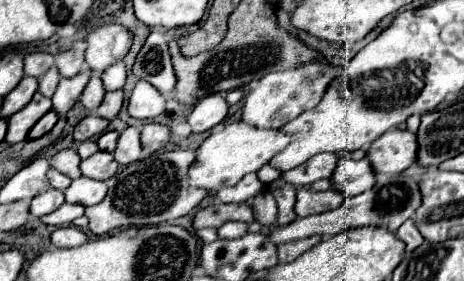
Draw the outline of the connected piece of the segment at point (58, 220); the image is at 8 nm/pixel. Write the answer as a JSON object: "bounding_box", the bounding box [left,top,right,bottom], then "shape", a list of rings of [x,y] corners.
{"bounding_box":[40,203,84,227],"shape":[[[64,203],[60,205],[56,211],[40,217],[42,223],[46,225],[54,225],[54,227],[62,227],[62,225],[70,225],[76,217],[82,217],[84,215],[84,205],[70,205],[70,203]]]}

